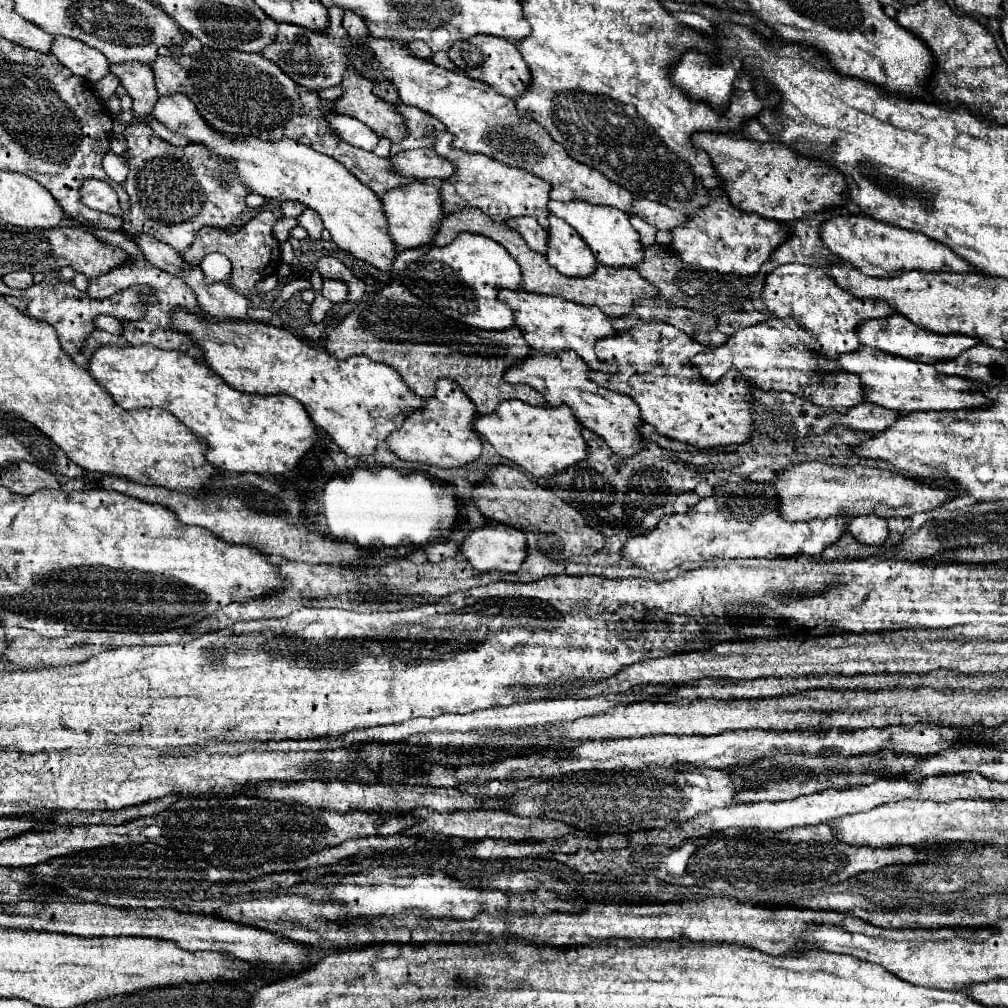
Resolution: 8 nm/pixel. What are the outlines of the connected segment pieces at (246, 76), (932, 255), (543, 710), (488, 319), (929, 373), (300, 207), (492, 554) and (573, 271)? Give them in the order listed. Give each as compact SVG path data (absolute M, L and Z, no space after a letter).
M203 47L199 53L195 53L195 57L157 57L151 69L155 73L159 95L183 93L191 97L199 115L203 115L205 123L213 131L223 131L223 135L229 137L255 135L263 141L279 141L283 137L299 141L343 163L347 171L351 171L351 175L371 187L379 197L383 197L395 187L415 181L413 177L399 175L395 169L391 169L393 165L389 159L375 157L373 153L353 147L339 135L335 135L333 127L325 119L327 111L335 111L335 103L321 99L311 89L299 87L273 61L265 59L263 55L243 51L217 51Z
M833 217L821 225L821 239L829 251L833 251L843 261L851 263L867 277L891 277L897 271L951 271L961 275L981 273L975 267L971 267L971 263L955 255L951 249L943 247L943 243L935 243L935 239L927 239L927 235L919 235L915 231L903 231L901 227L879 223L871 217Z
M585 697L585 699L549 699L549 701L525 701L525 703L513 703L511 707L493 707L485 711L475 711L469 715L439 715L435 719L415 719L415 721L405 721L401 725L389 725L389 727L375 727L375 729L361 729L361 739L355 739L353 745L361 741L401 741L413 733L423 733L423 731L469 731L469 729L489 729L489 727L499 727L499 729L525 729L525 727L539 727L547 723L557 723L557 721L573 721L581 717L593 717L595 715L595 697Z
M471 233L459 235L445 247L431 247L425 261L411 263L405 269L405 279L401 283L427 305L443 311L443 315L487 331L505 331L515 325L511 307L499 301L499 291L523 289L519 263L507 253L507 249L491 239L483 239L483 235Z
M861 347L857 353L839 355L837 363L847 373L857 373L863 379L863 387L867 387L867 401L895 409L901 413L913 411L959 411L959 409L981 409L987 407L991 401L983 395L983 391L975 391L975 387L957 375L945 375L935 371L933 365L917 363L911 359L903 359L897 355L889 355L881 349Z
M283 201L281 203L281 211L285 217L299 217L305 209L307 209L307 205L303 205L303 203L295 203L295 201Z
M489 521L469 533L461 553L481 573L495 569L517 573L527 559L527 537L523 531Z
M551 215L549 229L549 251L547 261L567 277L589 277L597 269L597 259L583 243L579 233L573 231L563 219Z

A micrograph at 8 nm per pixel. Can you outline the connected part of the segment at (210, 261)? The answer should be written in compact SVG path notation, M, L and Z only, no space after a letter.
M219 253L205 255L199 267L201 267L207 283L225 281L225 279L231 275L231 263L229 263L223 255L219 255Z

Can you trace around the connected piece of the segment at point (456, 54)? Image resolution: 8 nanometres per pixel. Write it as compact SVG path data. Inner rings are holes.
M475 35L471 39L463 39L463 41L455 43L449 49L449 57L465 75L495 87L499 93L503 93L507 97L519 97L531 85L531 71L513 41L495 39L491 35L487 35L487 37Z

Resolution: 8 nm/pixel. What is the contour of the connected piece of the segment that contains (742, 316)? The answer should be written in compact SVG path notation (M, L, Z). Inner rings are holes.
M741 311L739 313L727 313L727 315L719 317L719 331L727 333L727 335L733 335L743 327L753 327L753 325L763 323L767 319L771 319L771 315L769 313L759 313L759 311L753 311L753 313L745 313L745 311L743 313Z

